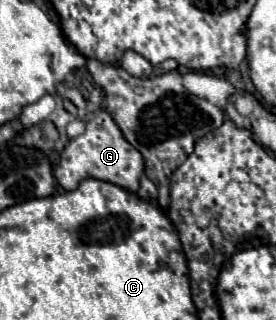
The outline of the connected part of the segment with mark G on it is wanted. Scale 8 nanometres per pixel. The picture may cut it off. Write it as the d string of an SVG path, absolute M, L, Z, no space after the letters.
M100 108L94 118L86 120L86 132L72 138L68 146L62 150L60 164L56 166L54 176L64 190L74 190L84 178L96 178L96 180L106 180L116 186L122 186L130 192L136 192L142 172L144 172L144 160L140 152L126 142L112 114Z

